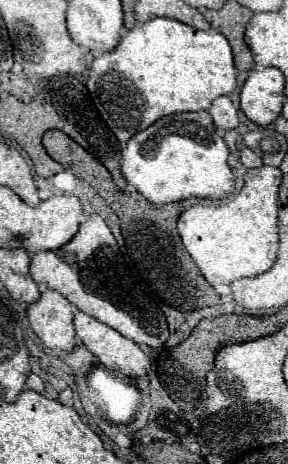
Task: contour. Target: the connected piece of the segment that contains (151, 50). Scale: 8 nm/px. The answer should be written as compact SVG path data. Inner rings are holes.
M123 17L123 27L121 27L121 31L119 31L119 41L117 41L117 47L113 49L113 51L107 51L107 53L103 53L101 57L97 57L93 63L91 63L91 69L89 69L89 79L87 79L87 91L89 91L89 95L91 95L91 99L93 99L93 103L95 103L95 107L99 109L99 113L101 113L101 117L105 119L105 123L111 127L111 131L117 135L117 139L121 141L121 143L127 143L135 133L139 133L139 131L143 131L145 127L149 127L151 123L155 123L157 119L161 119L161 117L165 117L165 115L171 115L171 113L181 113L181 111L201 111L201 109L209 109L211 107L211 103L213 103L213 99L215 97L219 97L219 95L227 95L232 93L237 87L237 69L234 64L234 57L231 47L229 47L229 41L219 33L219 31L199 31L199 29L195 29L195 27L191 27L191 25L185 25L185 23L181 23L181 21L175 21L175 19L169 19L169 17L153 17L153 19L149 19L149 21L145 21L145 23L139 23L139 25L135 25L131 31L126 29L124 26L124 17Z

